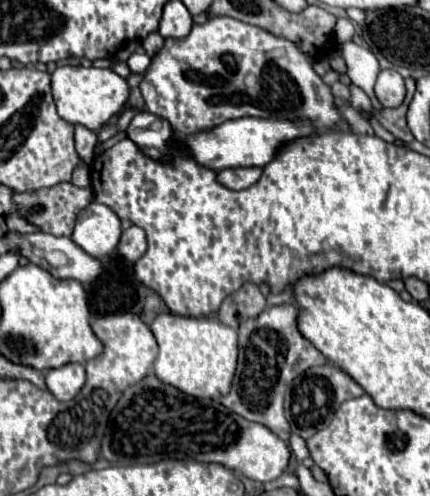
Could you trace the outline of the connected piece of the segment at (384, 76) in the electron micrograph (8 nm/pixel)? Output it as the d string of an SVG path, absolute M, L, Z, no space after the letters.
M382 70L378 74L374 94L384 108L400 106L404 102L404 96L406 96L404 78L396 70Z

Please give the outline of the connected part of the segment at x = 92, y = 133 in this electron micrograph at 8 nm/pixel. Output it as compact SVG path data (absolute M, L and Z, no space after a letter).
M76 126L74 142L76 142L76 152L78 152L80 160L84 164L90 164L92 158L94 158L94 146L98 142L96 130L88 130L86 126Z

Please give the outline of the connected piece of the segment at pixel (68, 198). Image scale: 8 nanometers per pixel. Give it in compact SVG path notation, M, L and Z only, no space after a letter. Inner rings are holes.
M60 182L56 186L50 186L48 190L36 190L36 194L20 194L16 190L12 192L12 206L18 212L18 216L26 218L32 226L40 228L42 232L48 232L54 236L70 236L76 216L92 200L94 200L94 196L88 188L76 188L70 182Z

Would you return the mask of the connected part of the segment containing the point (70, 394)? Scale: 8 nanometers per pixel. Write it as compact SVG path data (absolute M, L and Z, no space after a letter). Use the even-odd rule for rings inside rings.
M64 364L46 372L46 386L58 400L72 400L84 386L86 370L82 364Z

